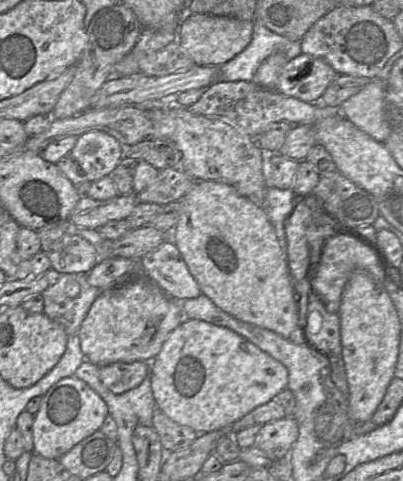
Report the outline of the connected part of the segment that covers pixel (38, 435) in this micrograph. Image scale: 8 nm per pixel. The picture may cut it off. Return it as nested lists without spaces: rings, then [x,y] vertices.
[[[75,376],[63,378],[42,396],[33,423],[32,453],[58,460],[83,439],[101,430],[108,415],[107,404],[88,384]]]

